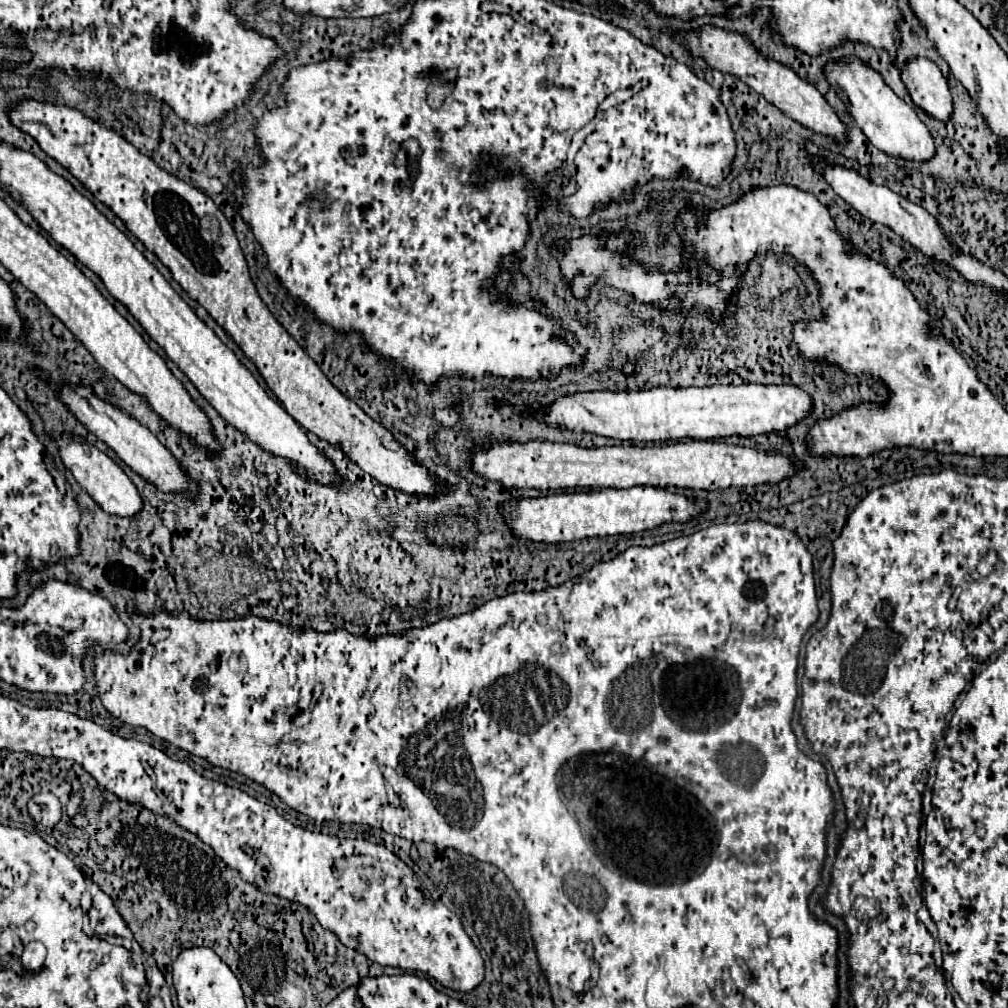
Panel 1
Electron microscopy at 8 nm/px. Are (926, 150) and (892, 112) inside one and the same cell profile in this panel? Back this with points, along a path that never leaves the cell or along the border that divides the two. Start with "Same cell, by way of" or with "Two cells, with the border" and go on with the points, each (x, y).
Same cell, by way of (923, 144)

